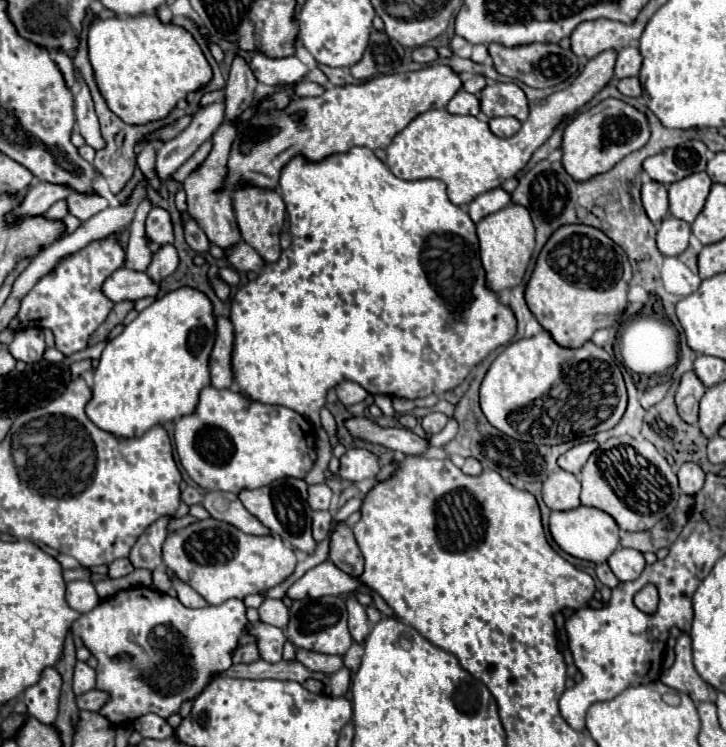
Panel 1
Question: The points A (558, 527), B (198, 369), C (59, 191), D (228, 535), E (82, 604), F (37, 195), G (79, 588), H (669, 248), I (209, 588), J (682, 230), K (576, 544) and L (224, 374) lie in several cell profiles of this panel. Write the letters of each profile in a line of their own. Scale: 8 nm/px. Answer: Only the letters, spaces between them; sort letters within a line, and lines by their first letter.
A K
B
C F
D I
E G
H J
L

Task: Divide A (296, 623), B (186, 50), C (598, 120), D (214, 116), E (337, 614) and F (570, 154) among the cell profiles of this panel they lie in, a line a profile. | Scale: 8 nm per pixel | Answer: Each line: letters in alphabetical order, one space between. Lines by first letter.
A E
B
C F
D

